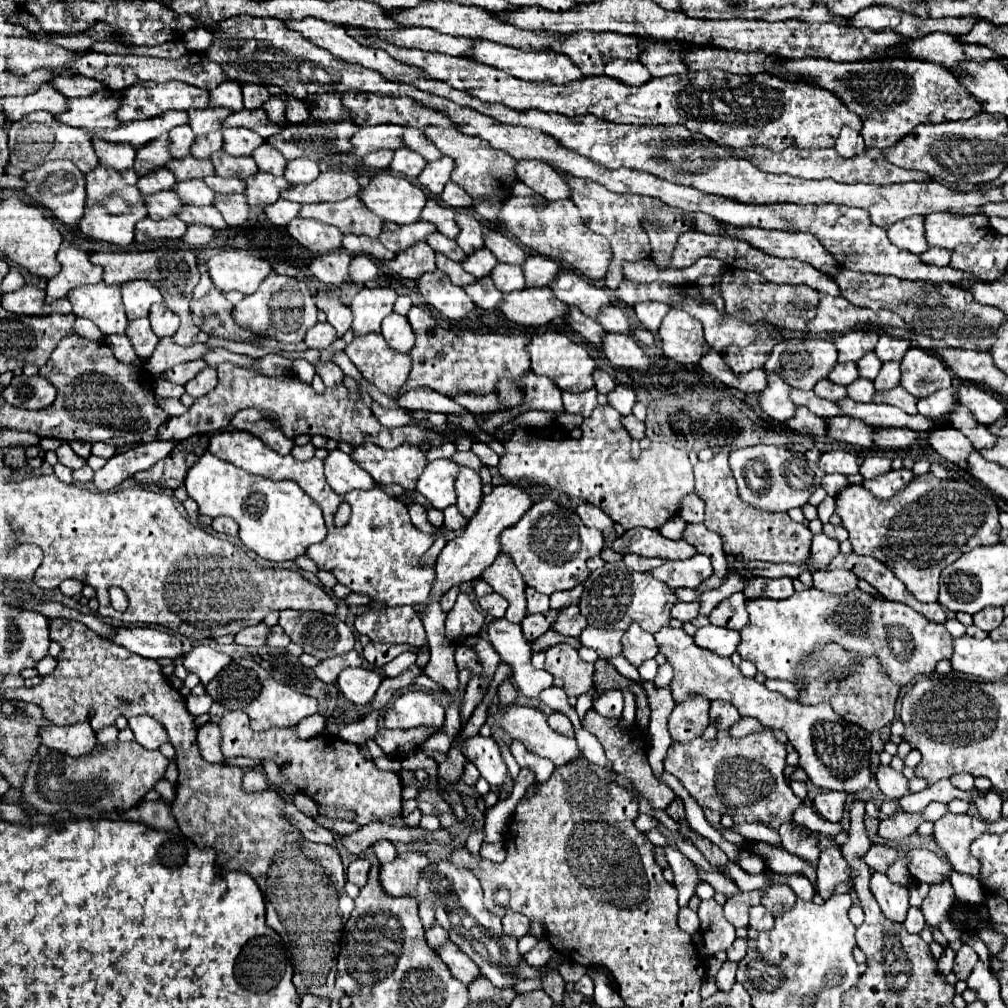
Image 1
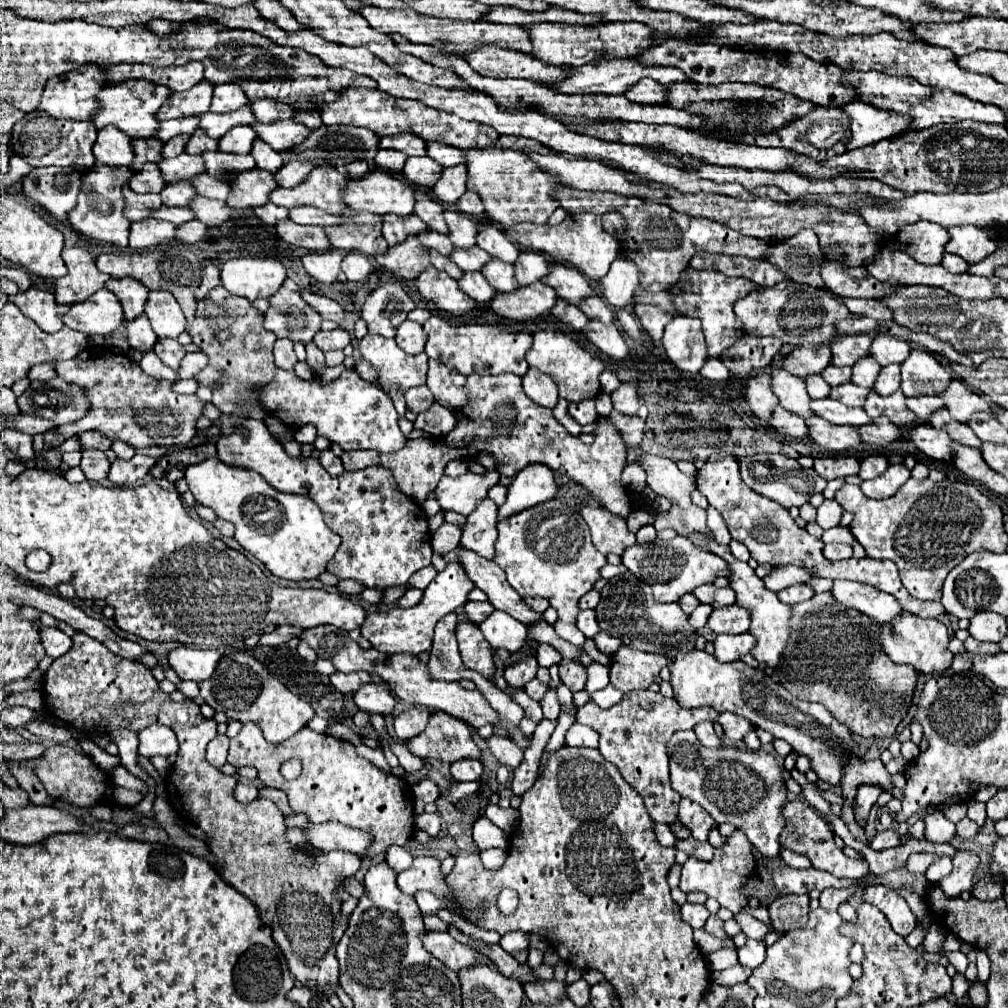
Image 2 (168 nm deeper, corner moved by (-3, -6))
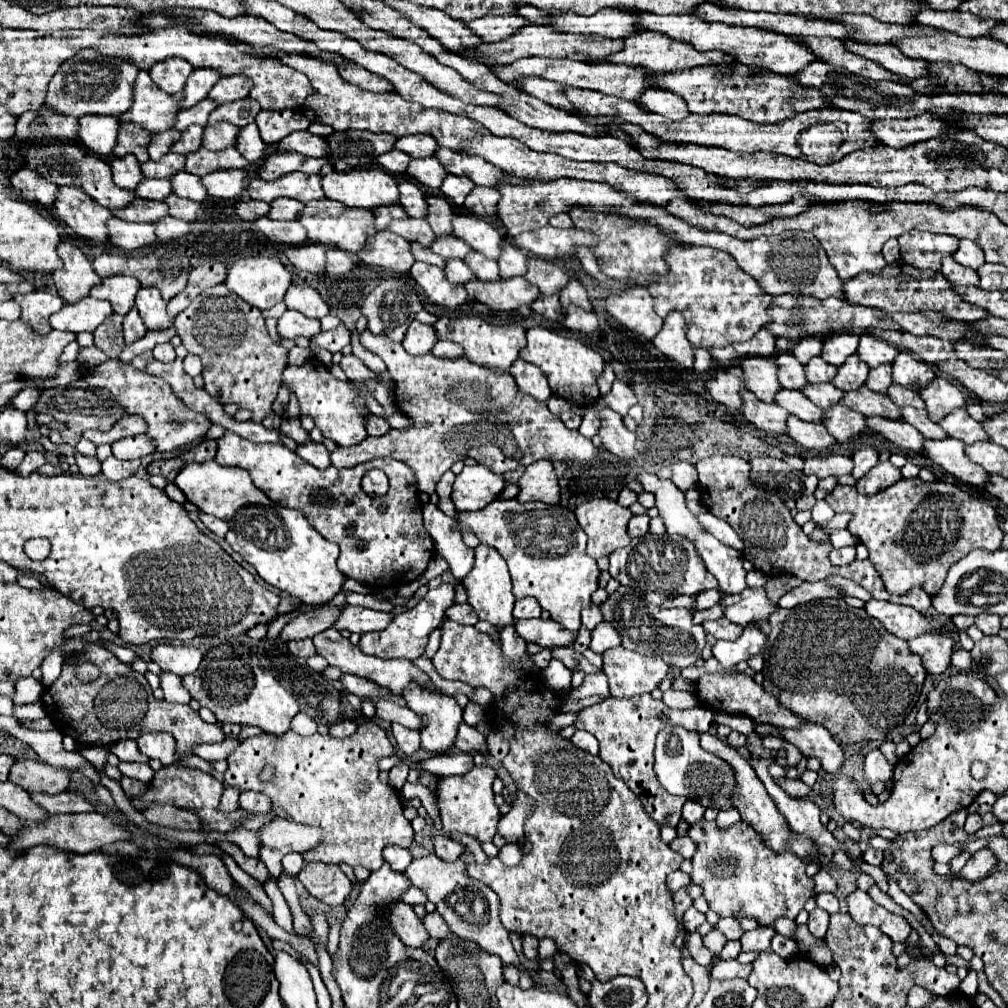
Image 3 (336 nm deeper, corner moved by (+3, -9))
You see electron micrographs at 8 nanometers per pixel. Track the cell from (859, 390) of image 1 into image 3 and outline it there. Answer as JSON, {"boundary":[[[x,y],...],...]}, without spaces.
{"boundary":[[[807,383],[805,387],[801,387],[801,393],[821,409],[829,409],[831,405],[837,405],[843,397],[843,391],[835,389],[831,383],[817,383],[817,385]]]}

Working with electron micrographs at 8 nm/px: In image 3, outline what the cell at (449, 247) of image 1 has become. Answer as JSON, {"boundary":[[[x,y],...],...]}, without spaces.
{"boundary":[[[403,219],[403,221],[393,221],[387,231],[401,235],[407,241],[417,241],[423,247],[429,247],[435,241],[435,235],[431,233],[431,227],[427,225],[427,221],[419,221],[419,219]]]}

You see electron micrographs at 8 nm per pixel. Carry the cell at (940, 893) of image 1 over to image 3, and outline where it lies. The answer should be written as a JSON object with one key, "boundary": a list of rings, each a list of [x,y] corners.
{"boundary":[[[981,849],[981,851],[973,853],[971,861],[965,865],[965,869],[961,873],[957,873],[957,877],[965,879],[965,881],[979,881],[991,873],[995,863],[997,863],[997,855],[991,849]]]}

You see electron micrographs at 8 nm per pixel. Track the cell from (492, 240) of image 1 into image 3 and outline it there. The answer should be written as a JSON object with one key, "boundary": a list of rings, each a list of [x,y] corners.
{"boundary":[[[459,213],[453,217],[453,235],[463,239],[471,249],[497,259],[501,253],[501,235],[497,233],[497,229],[475,217],[475,215],[467,215],[467,213]]]}

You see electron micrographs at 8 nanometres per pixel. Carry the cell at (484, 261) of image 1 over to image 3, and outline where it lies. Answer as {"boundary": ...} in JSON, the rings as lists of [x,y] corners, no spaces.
{"boundary":[[[453,235],[451,237],[437,237],[437,241],[431,245],[431,249],[437,255],[441,255],[443,259],[451,259],[451,257],[463,259],[471,251],[471,247],[463,239],[453,237]]]}

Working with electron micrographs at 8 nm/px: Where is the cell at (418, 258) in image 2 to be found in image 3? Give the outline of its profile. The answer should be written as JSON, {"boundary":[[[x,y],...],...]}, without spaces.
{"boundary":[[[379,231],[367,237],[367,245],[357,255],[363,263],[391,269],[397,273],[407,273],[413,265],[409,241],[395,233]]]}

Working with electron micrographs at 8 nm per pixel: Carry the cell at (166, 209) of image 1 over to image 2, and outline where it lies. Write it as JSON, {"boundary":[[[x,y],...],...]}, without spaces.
{"boundary":[[[125,186],[125,216],[131,222],[151,218],[151,214],[159,210],[161,204],[163,202],[159,194],[135,194],[129,186]]]}

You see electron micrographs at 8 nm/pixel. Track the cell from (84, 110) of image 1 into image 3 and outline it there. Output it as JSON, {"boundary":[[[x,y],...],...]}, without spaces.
{"boundary":[[[139,71],[133,105],[127,113],[123,113],[123,117],[119,117],[119,121],[141,125],[149,133],[163,133],[175,125],[181,99],[183,91],[169,95],[151,81],[147,71]]]}

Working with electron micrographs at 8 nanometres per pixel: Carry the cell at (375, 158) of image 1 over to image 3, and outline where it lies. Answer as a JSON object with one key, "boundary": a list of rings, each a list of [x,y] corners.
{"boundary":[[[397,149],[389,151],[389,153],[383,153],[383,157],[379,157],[379,167],[383,167],[385,171],[393,173],[393,175],[403,175],[407,171],[407,165],[409,165],[411,157],[407,157],[407,153],[401,153]]]}

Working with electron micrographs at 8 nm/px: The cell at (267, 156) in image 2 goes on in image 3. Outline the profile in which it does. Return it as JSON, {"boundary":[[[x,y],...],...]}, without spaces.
{"boundary":[[[255,123],[243,127],[237,135],[235,149],[249,161],[249,163],[259,163],[265,157],[265,143],[259,135],[259,129]]]}

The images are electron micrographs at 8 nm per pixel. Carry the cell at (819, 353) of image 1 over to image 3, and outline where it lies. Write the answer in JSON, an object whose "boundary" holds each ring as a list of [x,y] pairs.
{"boundary":[[[805,337],[793,347],[793,353],[801,363],[807,363],[811,357],[817,357],[821,353],[821,339]]]}

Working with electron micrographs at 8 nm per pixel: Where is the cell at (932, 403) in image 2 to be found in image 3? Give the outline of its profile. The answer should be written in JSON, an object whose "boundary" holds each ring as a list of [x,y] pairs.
{"boundary":[[[893,383],[893,385],[885,391],[885,395],[887,395],[897,407],[911,405],[911,407],[915,407],[915,409],[923,409],[923,399],[919,397],[919,393],[911,391],[911,389],[903,387],[903,385],[895,385],[895,383]]]}

